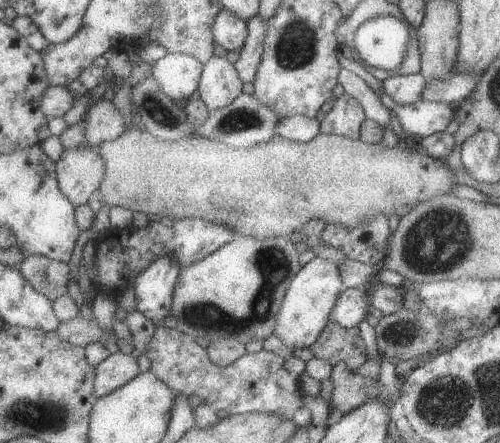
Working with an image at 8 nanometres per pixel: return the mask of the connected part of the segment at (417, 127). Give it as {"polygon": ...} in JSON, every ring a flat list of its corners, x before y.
{"polygon":[[384,92,379,96,379,101,391,113,395,114,401,128,412,141,445,131,447,124,454,119,454,105,445,104,445,102,431,102,421,99,413,104,399,106]]}

